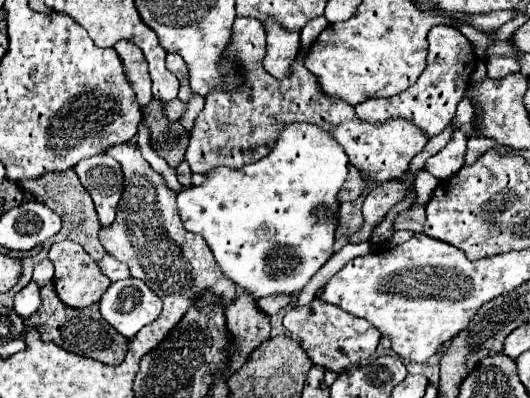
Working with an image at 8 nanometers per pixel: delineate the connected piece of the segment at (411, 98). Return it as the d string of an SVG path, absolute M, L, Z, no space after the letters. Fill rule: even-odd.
M434 26L428 32L428 60L426 70L420 74L416 84L412 84L408 90L382 100L366 100L360 106L356 106L356 116L370 124L384 124L390 118L404 118L414 122L418 128L422 128L428 139L434 134L440 134L450 120L456 114L458 102L464 98L464 92L468 88L470 74L476 70L476 54L466 36L462 36L452 26Z

